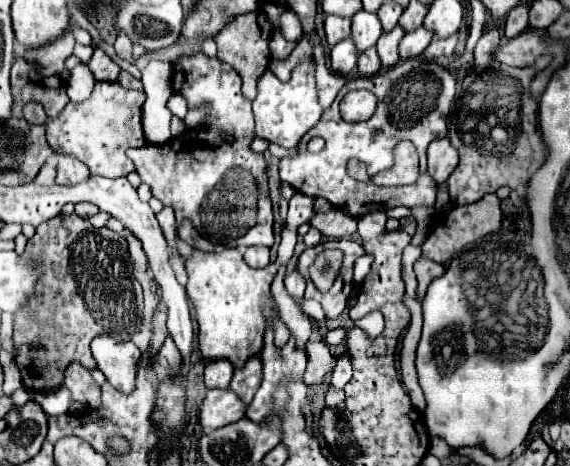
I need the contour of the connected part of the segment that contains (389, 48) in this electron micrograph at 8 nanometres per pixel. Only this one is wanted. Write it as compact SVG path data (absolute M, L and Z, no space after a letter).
M395 26L391 32L383 32L381 38L377 40L377 52L379 52L383 68L391 68L401 60L399 42L401 42L403 34L405 34L405 30L401 26Z

